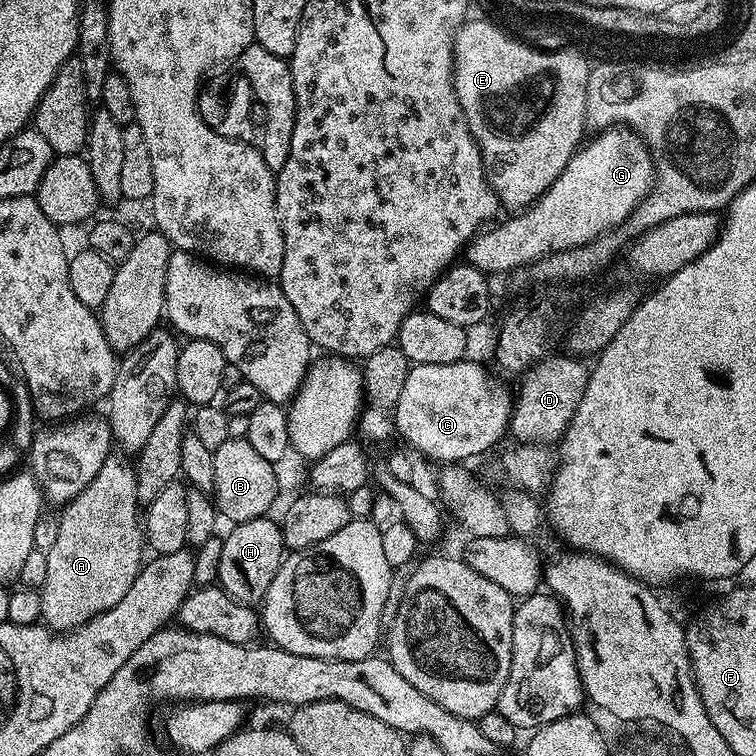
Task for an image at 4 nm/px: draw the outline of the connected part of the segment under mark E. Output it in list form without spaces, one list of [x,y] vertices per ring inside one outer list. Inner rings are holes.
[[[480,18],[469,19],[460,25],[454,36],[454,83],[456,85],[456,97],[462,106],[462,114],[466,114],[466,122],[470,126],[470,134],[474,134],[478,150],[484,159],[484,173],[488,175],[490,186],[494,194],[498,194],[501,205],[508,210],[523,210],[535,204],[537,198],[549,188],[566,170],[570,158],[576,149],[581,147],[585,139],[588,115],[586,114],[586,86],[588,85],[588,74],[590,71],[590,60],[583,52],[539,52],[520,40],[509,36],[507,31],[495,32],[493,28],[485,27]]]

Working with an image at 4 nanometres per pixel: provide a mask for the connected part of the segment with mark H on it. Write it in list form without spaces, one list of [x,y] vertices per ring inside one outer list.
[[[260,516],[257,520],[237,524],[231,530],[229,536],[223,537],[222,562],[218,566],[219,587],[240,604],[259,605],[286,555],[280,524],[268,516]]]

